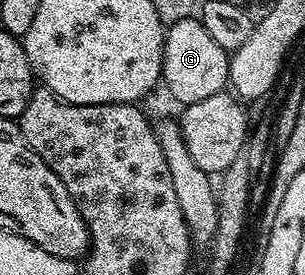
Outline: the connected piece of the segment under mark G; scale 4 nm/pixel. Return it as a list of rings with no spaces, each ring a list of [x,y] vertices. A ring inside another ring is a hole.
[[[189,16],[165,29],[166,41],[162,47],[162,78],[170,96],[185,106],[204,102],[212,94],[223,91],[230,78],[230,56],[204,30],[201,19]]]

